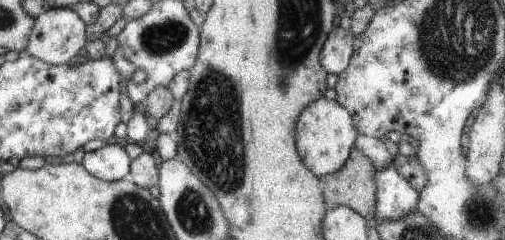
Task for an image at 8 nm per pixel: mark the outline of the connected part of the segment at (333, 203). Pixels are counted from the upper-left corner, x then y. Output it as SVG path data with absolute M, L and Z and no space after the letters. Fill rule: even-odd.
M356 148L340 172L329 173L320 180L324 184L324 200L328 210L346 206L368 220L375 219L378 203L375 164Z

